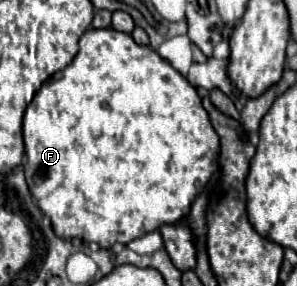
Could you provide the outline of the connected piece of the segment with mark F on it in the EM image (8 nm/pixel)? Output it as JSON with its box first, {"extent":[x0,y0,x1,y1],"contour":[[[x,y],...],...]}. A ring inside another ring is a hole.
{"extent":[24,27,220,249],"contour":[[[112,27],[106,29],[88,29],[80,37],[80,51],[72,59],[72,63],[50,77],[40,91],[34,95],[32,103],[26,107],[24,113],[24,127],[26,127],[26,181],[30,193],[38,199],[40,209],[50,217],[54,233],[62,239],[82,239],[86,243],[96,243],[102,249],[110,249],[114,243],[128,245],[132,239],[138,239],[150,231],[160,229],[166,223],[178,223],[190,213],[194,199],[202,193],[206,183],[210,181],[212,173],[218,169],[218,153],[220,153],[220,137],[212,129],[210,117],[202,107],[202,101],[196,89],[188,83],[184,75],[180,75],[168,61],[164,61],[152,47],[138,45],[132,35],[120,33]]]}

